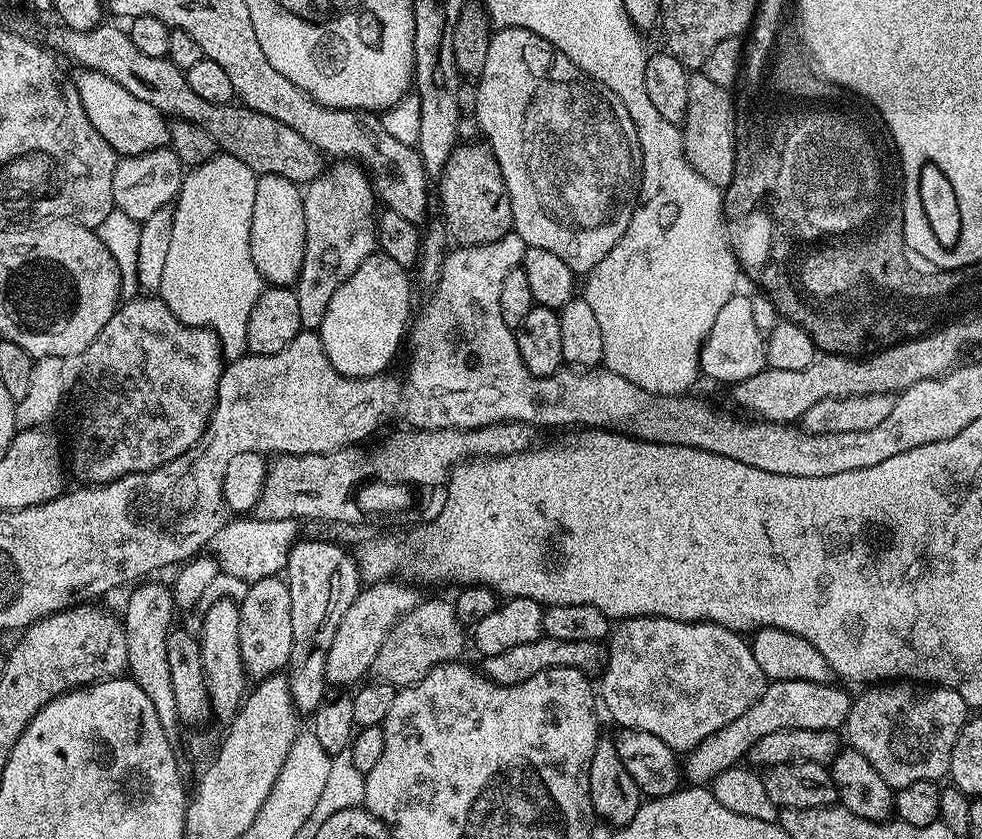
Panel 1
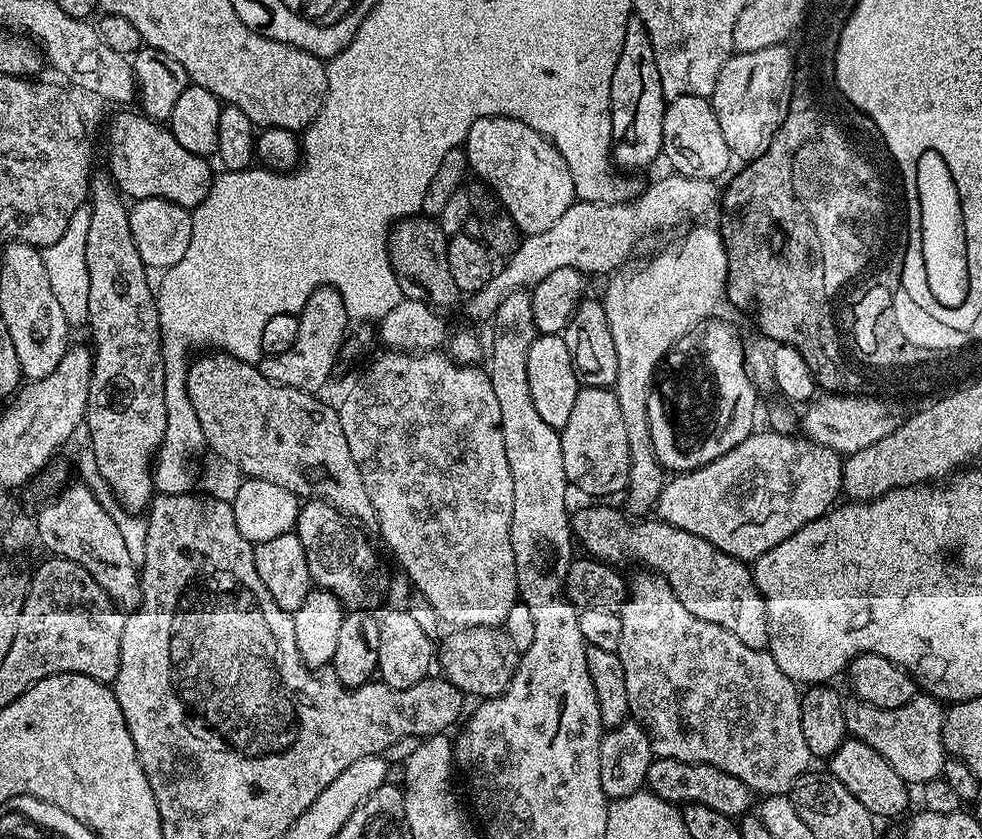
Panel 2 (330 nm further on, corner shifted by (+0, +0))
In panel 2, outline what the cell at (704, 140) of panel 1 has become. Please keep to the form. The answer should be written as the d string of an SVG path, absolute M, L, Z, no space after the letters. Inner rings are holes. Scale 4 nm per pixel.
M766 46L766 50L735 53L722 66L710 99L714 114L718 114L718 126L726 137L726 146L730 146L737 161L758 158L766 152L766 146L770 146L779 126L776 120L784 115L788 79L788 53L771 46Z

